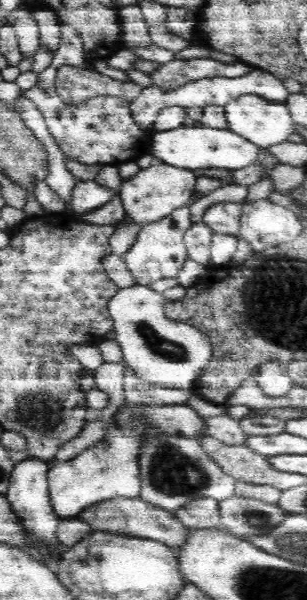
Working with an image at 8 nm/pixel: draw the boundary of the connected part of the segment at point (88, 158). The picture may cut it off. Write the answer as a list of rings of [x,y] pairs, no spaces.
[[[71,25],[61,26],[61,39],[52,63],[38,74],[36,84],[24,91],[43,113],[49,132],[63,155],[83,164],[118,165],[125,161],[138,161],[151,153],[151,142],[157,131],[153,127],[141,127],[130,111],[131,101],[115,95],[96,95],[78,103],[64,100],[57,91],[56,78],[59,68],[79,66],[85,68],[83,39]]]

